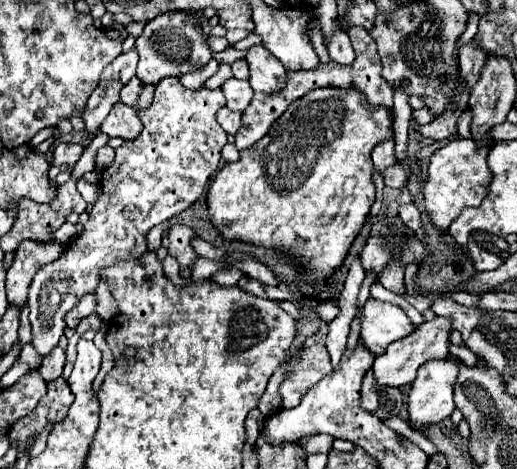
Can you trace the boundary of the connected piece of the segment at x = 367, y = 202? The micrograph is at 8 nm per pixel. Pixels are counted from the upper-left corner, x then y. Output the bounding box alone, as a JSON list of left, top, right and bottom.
[207,89,393,297]

